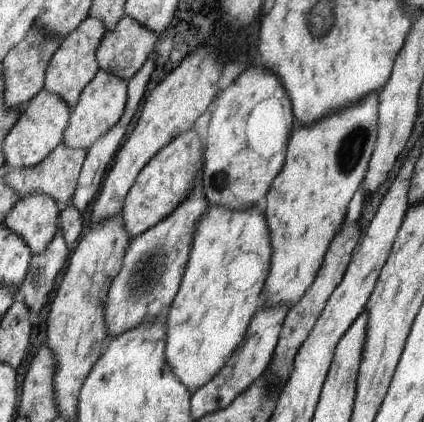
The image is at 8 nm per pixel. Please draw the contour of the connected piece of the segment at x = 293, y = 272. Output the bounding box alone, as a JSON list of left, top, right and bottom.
[260,92,378,310]

